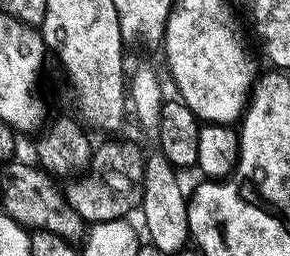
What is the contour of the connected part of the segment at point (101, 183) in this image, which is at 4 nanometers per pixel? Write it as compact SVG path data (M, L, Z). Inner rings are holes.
M110 137L107 143L98 143L90 158L90 169L85 175L75 178L65 188L66 199L78 211L87 224L93 225L125 219L142 201L142 183L146 179L146 159L134 143L126 139ZM70 187L70 188L68 188Z

